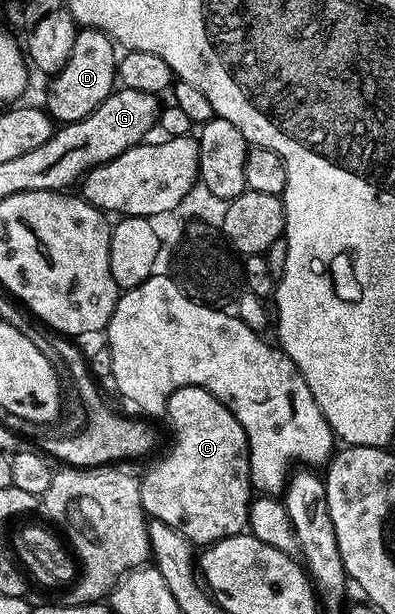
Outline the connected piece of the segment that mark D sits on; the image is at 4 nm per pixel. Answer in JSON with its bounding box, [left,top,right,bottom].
[44,29,119,124]

